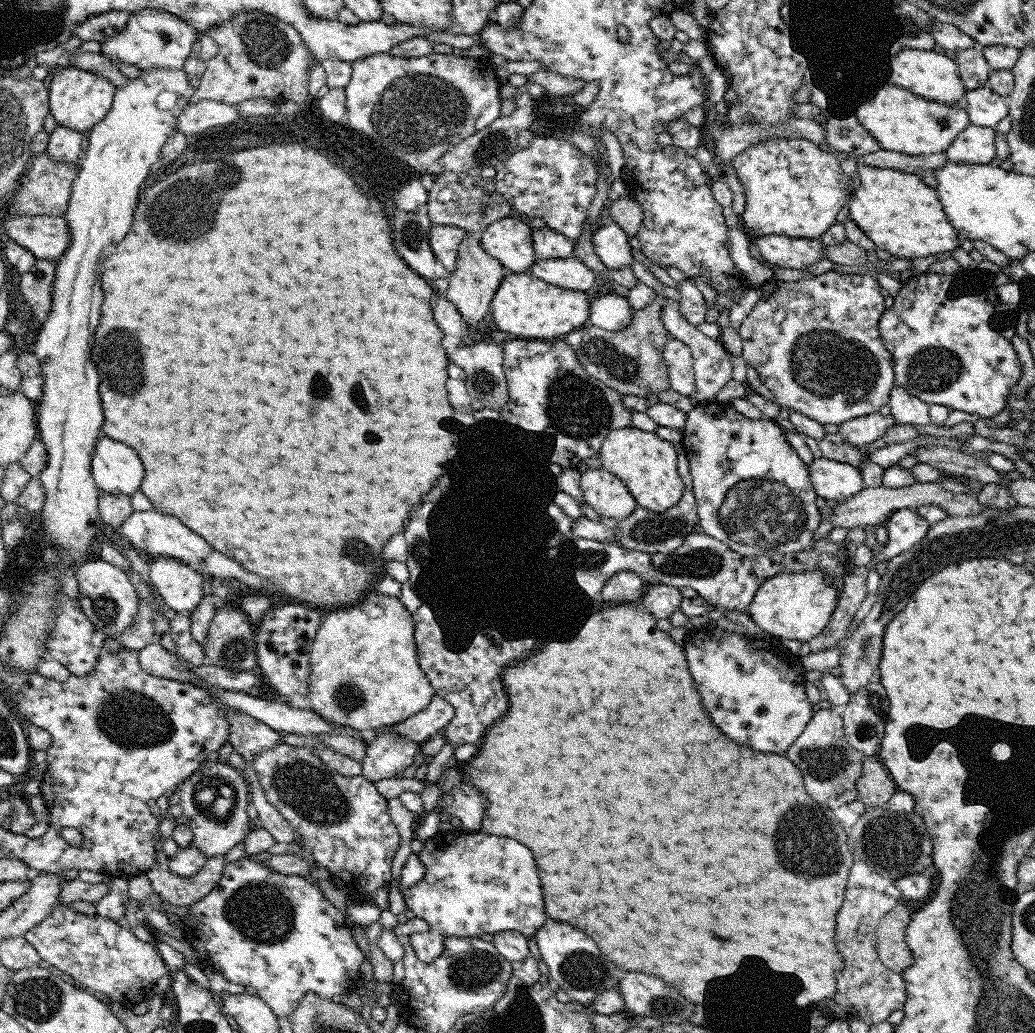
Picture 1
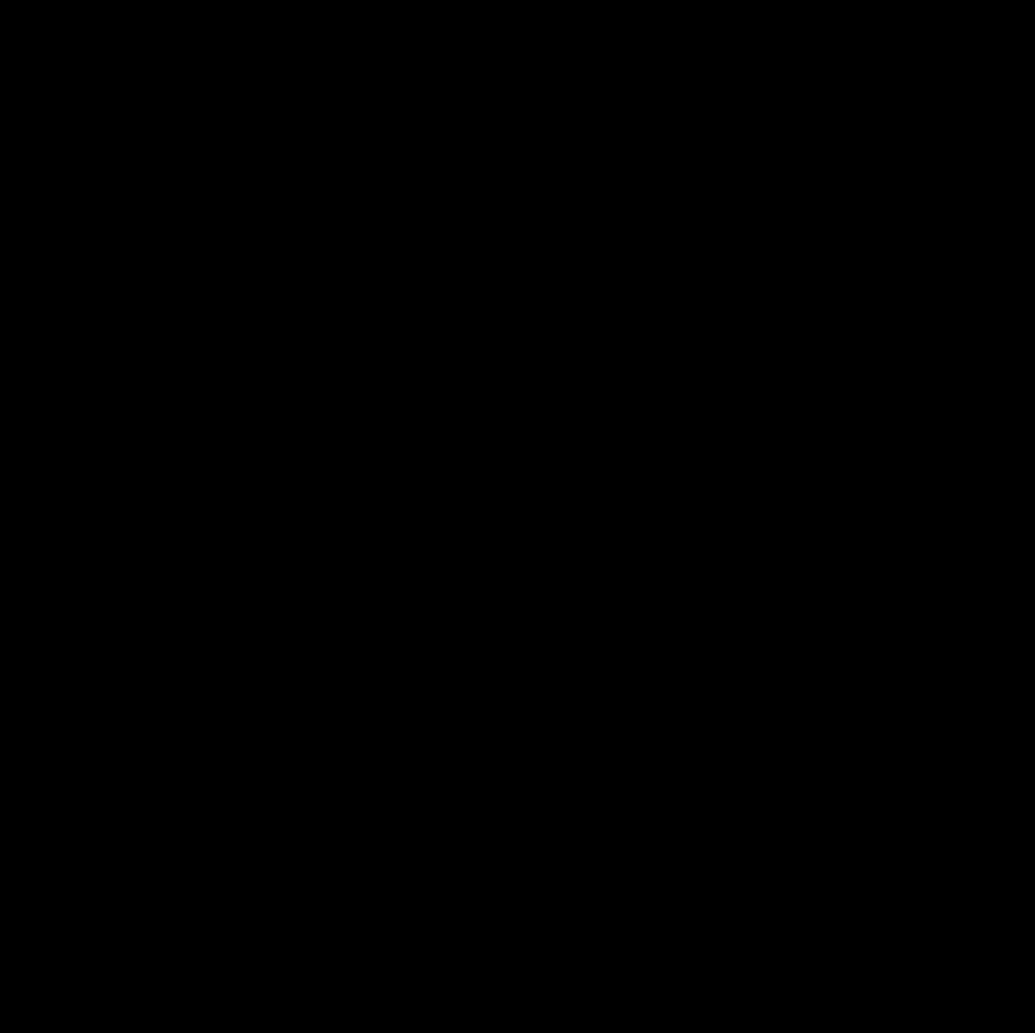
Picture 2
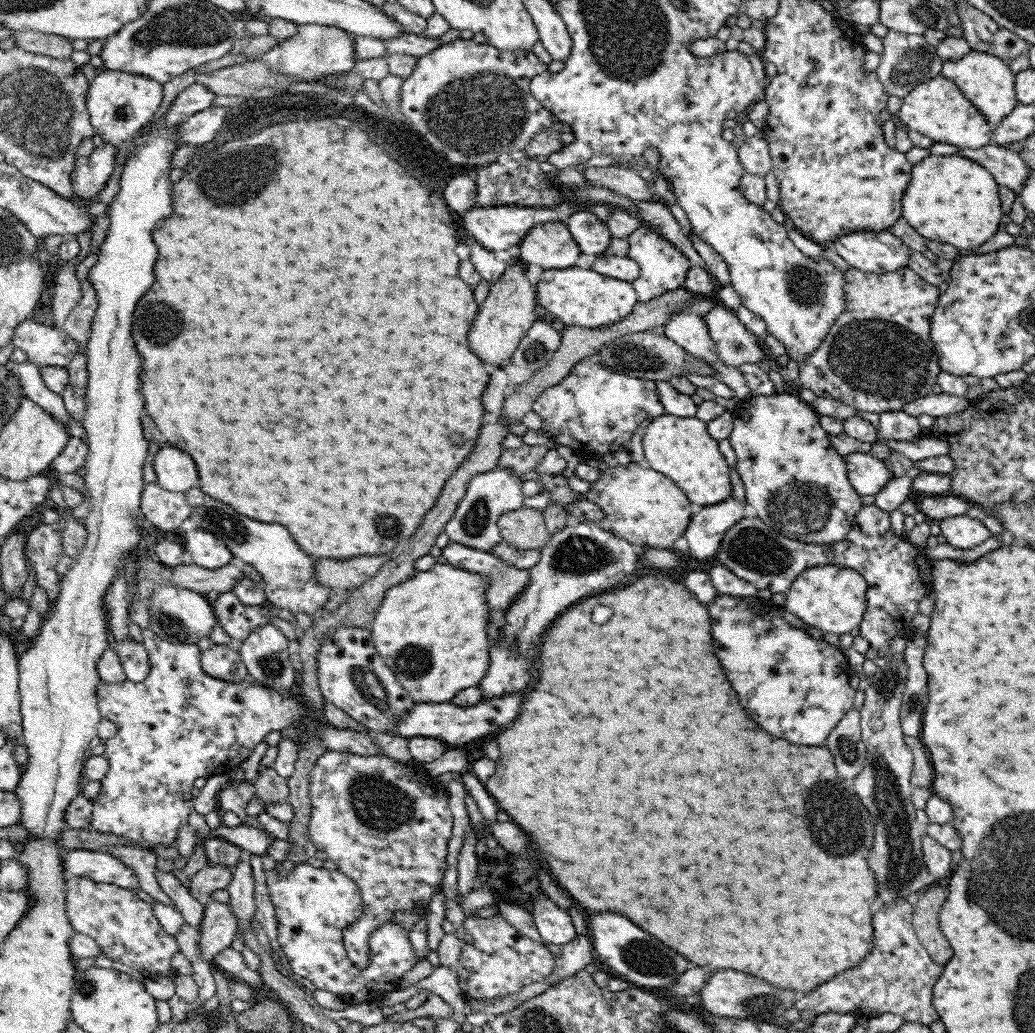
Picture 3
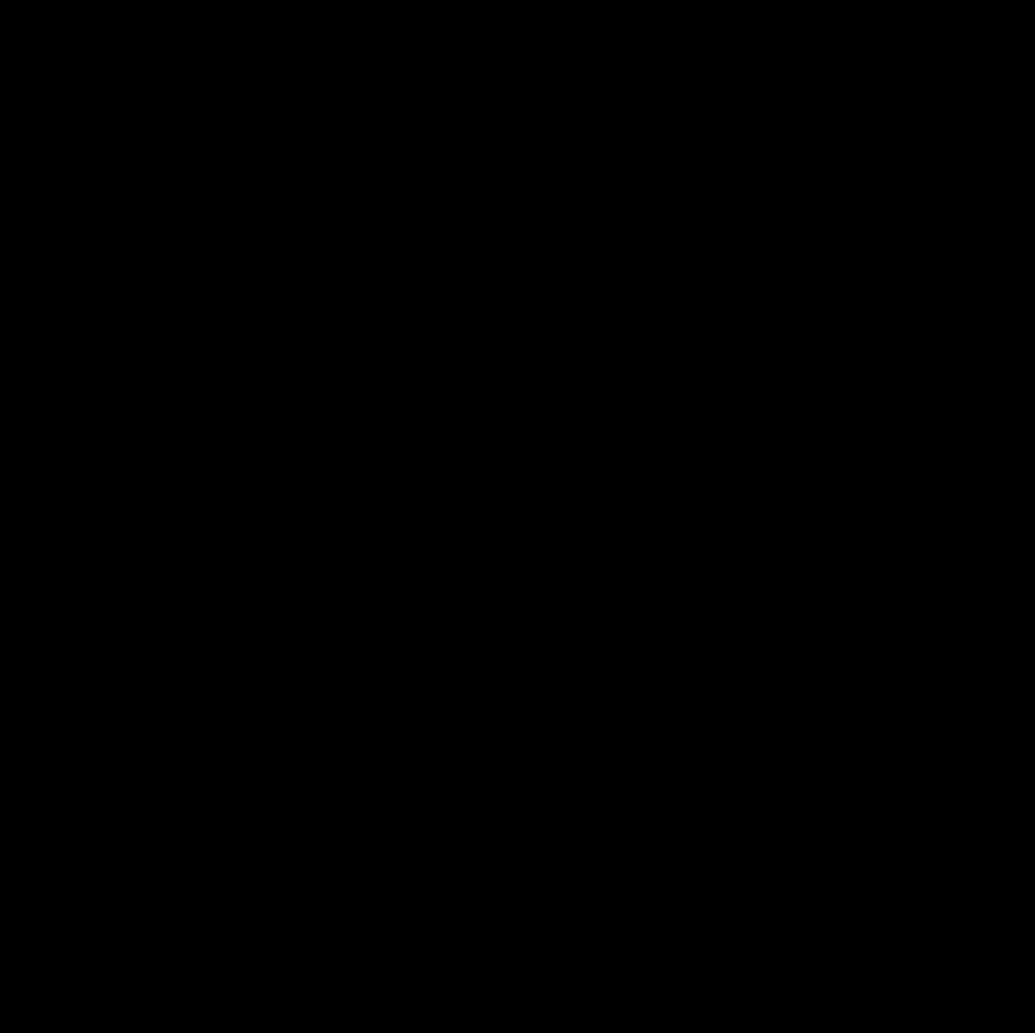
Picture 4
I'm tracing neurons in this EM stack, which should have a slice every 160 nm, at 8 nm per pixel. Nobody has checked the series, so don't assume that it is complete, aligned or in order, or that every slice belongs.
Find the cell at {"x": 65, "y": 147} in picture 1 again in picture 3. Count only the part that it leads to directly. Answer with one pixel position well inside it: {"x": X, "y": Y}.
{"x": 92, "y": 174}

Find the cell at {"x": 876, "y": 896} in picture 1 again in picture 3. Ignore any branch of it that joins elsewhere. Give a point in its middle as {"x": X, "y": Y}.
{"x": 897, "y": 978}

